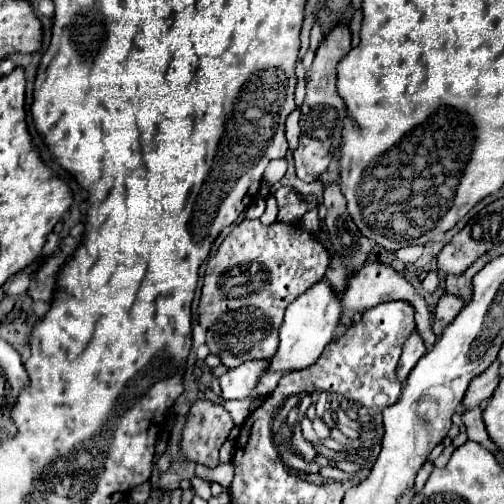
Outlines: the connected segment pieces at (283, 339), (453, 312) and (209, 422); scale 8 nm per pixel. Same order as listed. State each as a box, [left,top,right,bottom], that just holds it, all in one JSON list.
[[270,279,340,371],[434,295,464,337],[180,399,234,467]]

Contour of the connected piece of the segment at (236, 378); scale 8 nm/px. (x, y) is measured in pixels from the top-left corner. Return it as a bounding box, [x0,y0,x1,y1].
[220,359,268,409]

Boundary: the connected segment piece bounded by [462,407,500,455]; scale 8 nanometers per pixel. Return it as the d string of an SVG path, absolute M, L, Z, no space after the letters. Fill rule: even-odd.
M474 407L474 409L466 411L466 413L462 413L462 419L464 419L464 427L466 427L466 433L468 433L468 439L470 441L482 445L484 449L488 449L494 455L500 455L500 449L488 437L488 431L486 431L486 425L484 425L484 419L482 419L482 409L480 407Z

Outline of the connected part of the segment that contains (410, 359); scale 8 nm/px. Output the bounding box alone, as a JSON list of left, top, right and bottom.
[396,333,426,383]

